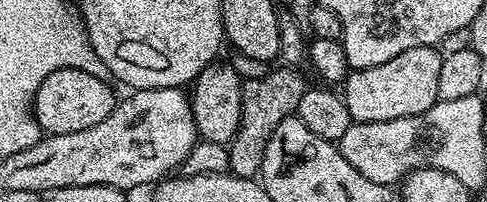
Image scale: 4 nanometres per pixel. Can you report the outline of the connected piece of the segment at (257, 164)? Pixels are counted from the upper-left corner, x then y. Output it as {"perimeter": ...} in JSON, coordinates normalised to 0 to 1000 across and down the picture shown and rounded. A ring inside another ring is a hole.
{"perimeter":[[[577,322],[571,351],[544,371],[538,391],[505,386],[497,406],[499,540],[495,545],[495,614],[487,673],[472,698],[470,847],[495,886],[520,886],[534,871],[540,817],[540,757],[548,738],[548,698],[561,683],[565,639],[587,604],[608,554],[614,495],[630,446],[630,406],[616,371],[616,347],[593,322]]]}

